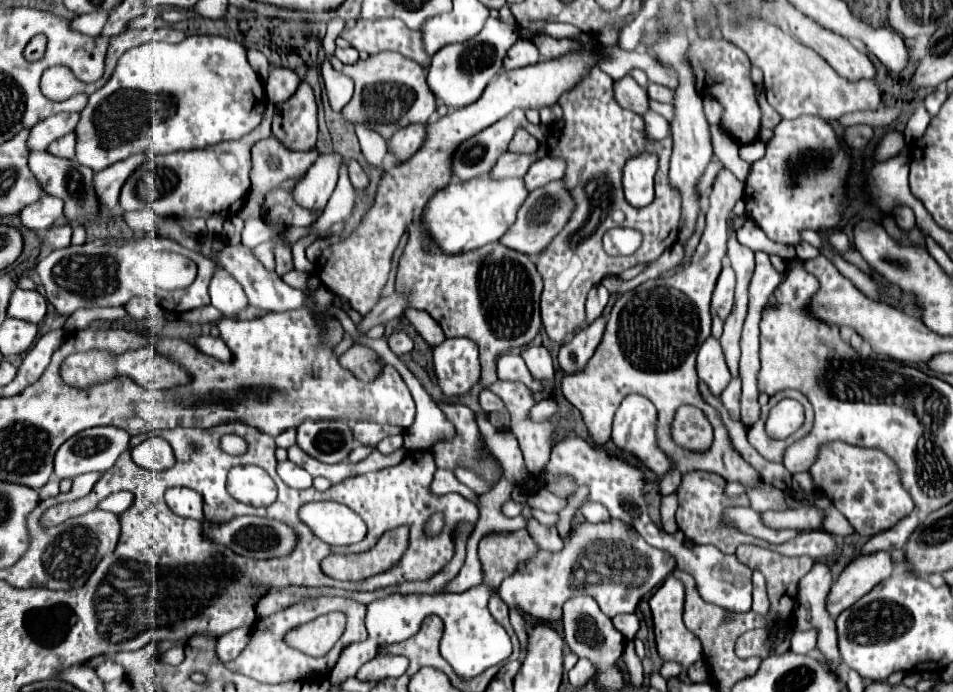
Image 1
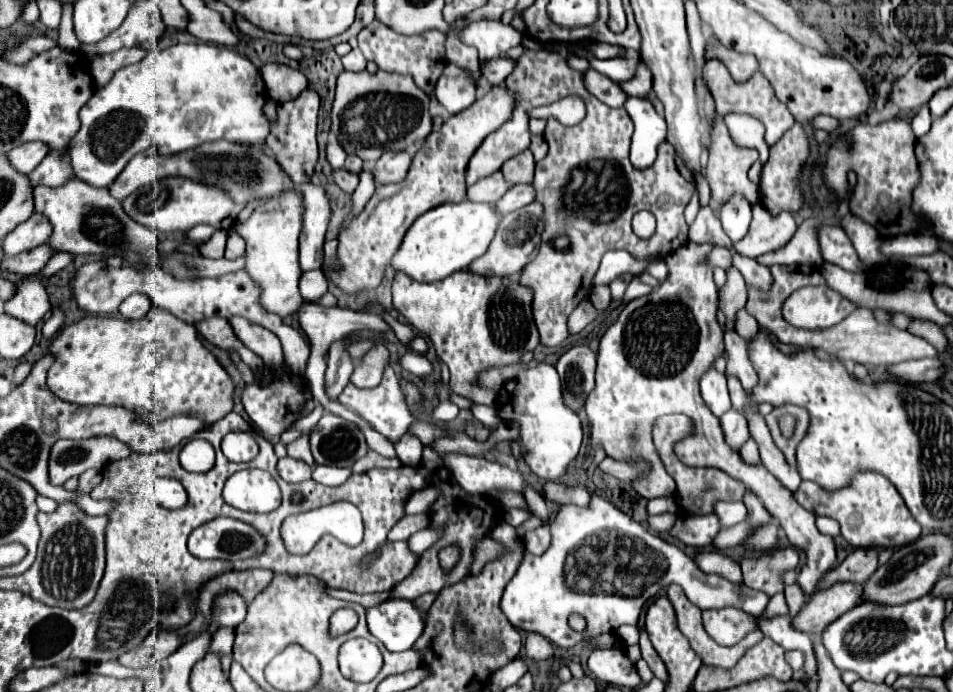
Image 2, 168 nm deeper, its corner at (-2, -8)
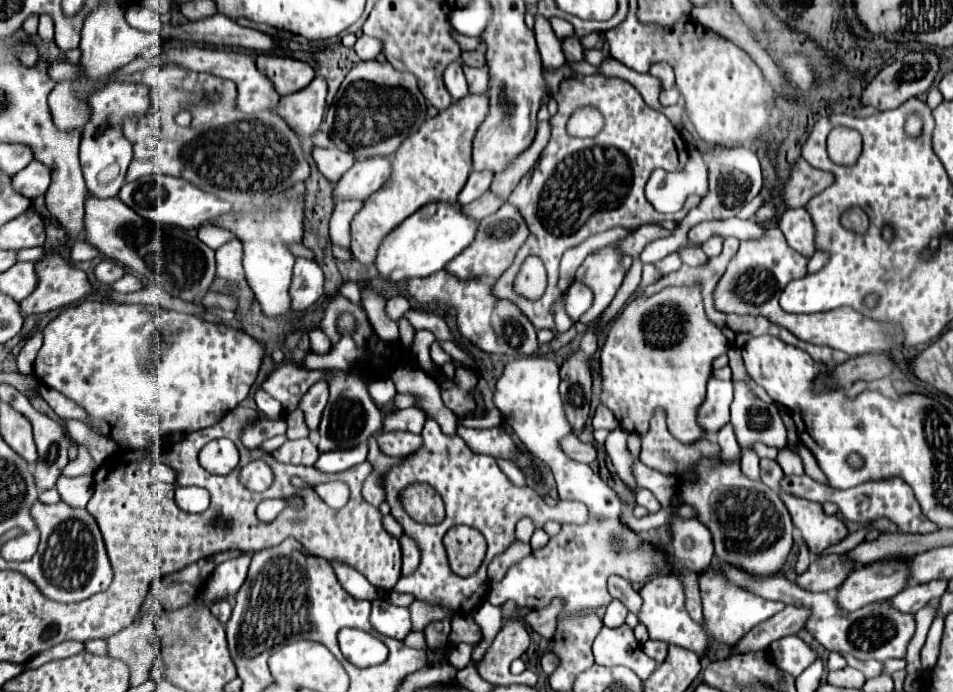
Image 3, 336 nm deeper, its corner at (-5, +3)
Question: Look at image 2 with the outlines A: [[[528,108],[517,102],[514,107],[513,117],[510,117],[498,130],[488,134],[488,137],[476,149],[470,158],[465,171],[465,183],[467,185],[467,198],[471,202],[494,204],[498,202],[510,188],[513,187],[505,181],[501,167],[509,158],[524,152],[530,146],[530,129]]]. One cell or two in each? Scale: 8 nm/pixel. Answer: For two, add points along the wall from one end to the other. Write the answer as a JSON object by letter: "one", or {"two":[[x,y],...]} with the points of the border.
{"A":{"two":[[500,170],[498,169],[480,178],[467,187]]}}

